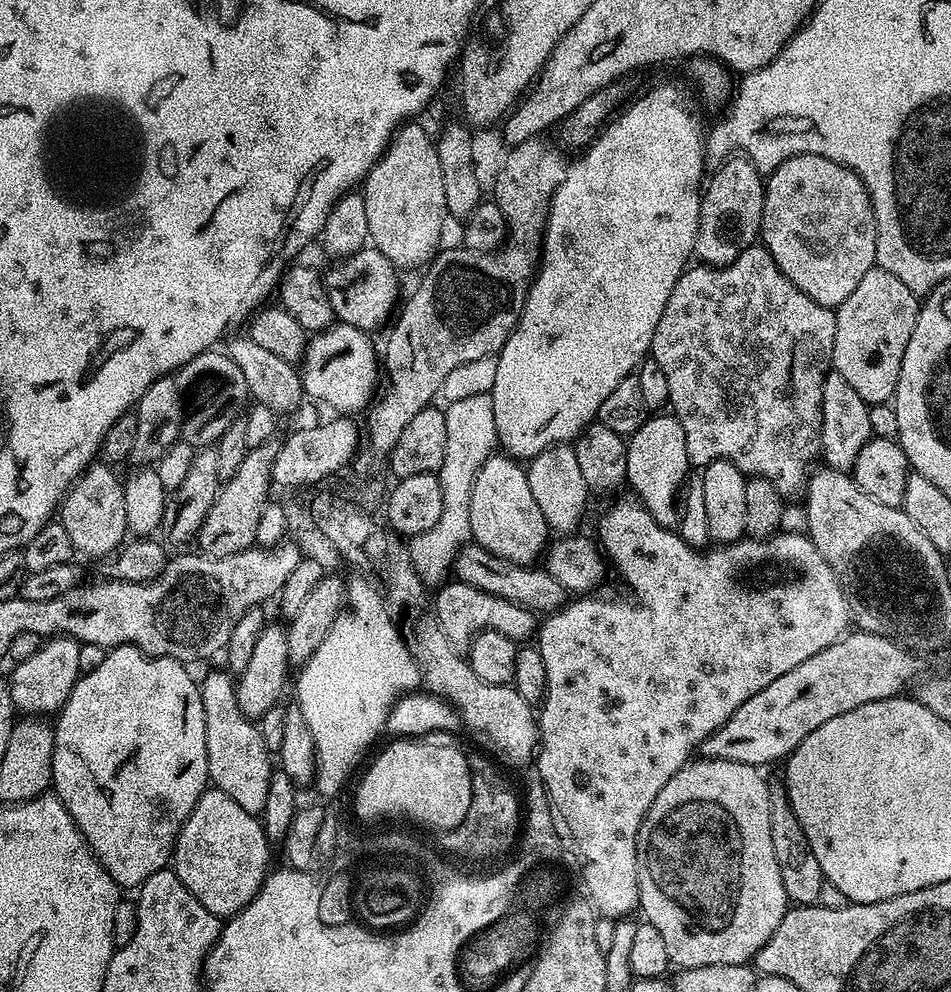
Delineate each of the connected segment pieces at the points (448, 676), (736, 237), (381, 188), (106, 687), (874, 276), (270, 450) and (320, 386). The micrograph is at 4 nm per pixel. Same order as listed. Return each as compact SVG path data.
M420 600L410 601L404 612L404 624L420 666L423 687L451 704L459 713L463 727L477 732L486 743L492 744L491 751L501 765L509 769L531 765L538 752L538 716L533 705L524 701L522 694L512 686L491 684L478 678L467 659L456 653L459 652L457 645L441 630L440 621L429 605L427 608Z
M733 154L707 177L706 187L700 202L700 226L696 239L695 259L704 266L723 266L732 264L740 255L757 243L764 209L765 177L760 177L761 169L743 154Z
M420 122L405 123L397 131L383 156L362 181L371 247L386 254L398 270L427 265L437 255L448 216L436 140L428 137L427 130L416 123Z
M123 644L113 647L107 653L102 666L98 666L93 672L85 672L72 688L68 695L68 701L58 713L54 731L56 733L56 746L52 755L52 782L51 787L55 795L66 806L66 810L74 818L74 822L80 827L84 841L88 843L96 859L101 866L110 874L110 878L121 889L135 889L144 883L150 874L169 867L172 853L176 847L176 836L180 827L188 820L189 814L194 810L200 795L209 787L208 779L208 751L206 750L206 718L204 707L197 681L192 681L192 676L179 664L179 659L171 655L148 656L132 644Z
M873 266L866 278L858 282L858 290L835 309L836 333L831 367L858 390L869 406L888 404L895 397L902 358L910 334L914 334L920 305L917 293L911 292L885 268Z
M275 439L264 441L256 448L249 448L238 470L229 480L223 481L216 501L210 506L200 527L199 551L206 556L233 556L256 544L258 518L262 518L264 505L269 503L268 488L273 487L272 467L278 458L280 444Z
M339 322L333 323L331 328L325 328L323 332L315 333L308 341L304 359L298 368L305 397L309 401L321 400L326 407L333 408L336 414L363 413L373 403L378 392L376 379L382 376L378 360L376 364L376 352L368 340L371 340L369 333Z

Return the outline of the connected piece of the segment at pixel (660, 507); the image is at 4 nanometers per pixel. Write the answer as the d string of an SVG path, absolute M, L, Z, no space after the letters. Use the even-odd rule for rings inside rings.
M649 415L644 425L628 440L628 474L627 483L632 483L631 491L650 510L650 514L663 528L675 529L680 522L681 509L678 507L678 497L689 479L690 461L686 450L686 434L682 426L676 421L675 415Z

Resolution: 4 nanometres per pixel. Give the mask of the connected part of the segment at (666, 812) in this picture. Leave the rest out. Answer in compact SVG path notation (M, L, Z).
M696 758L679 768L678 771L662 786L658 798L648 811L646 835L642 840L642 863L640 865L640 908L645 912L647 923L653 924L662 934L666 942L668 959L673 965L681 964L684 970L714 966L715 964L745 964L747 965L778 930L784 915L790 907L790 899L783 882L783 867L775 857L774 844L771 842L771 812L774 803L772 792L766 781L760 777L761 769L750 764L739 764L729 760L713 760L711 758Z

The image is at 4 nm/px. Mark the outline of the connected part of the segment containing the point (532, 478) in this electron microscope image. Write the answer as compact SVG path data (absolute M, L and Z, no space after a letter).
M561 442L550 448L543 448L537 456L531 457L526 471L534 500L538 502L538 508L542 510L549 529L556 534L575 533L584 516L584 507L590 499L586 478L582 476L582 469L578 466L575 447L571 443Z

